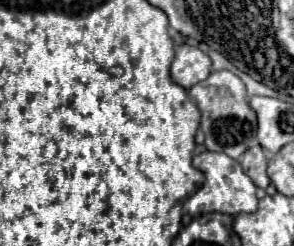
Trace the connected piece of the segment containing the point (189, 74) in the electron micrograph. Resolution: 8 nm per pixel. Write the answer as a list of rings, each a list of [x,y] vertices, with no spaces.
[[[184,43],[176,51],[176,59],[172,63],[170,73],[178,85],[182,85],[184,89],[190,89],[192,85],[204,81],[210,75],[210,69],[212,69],[210,57],[198,47]]]

